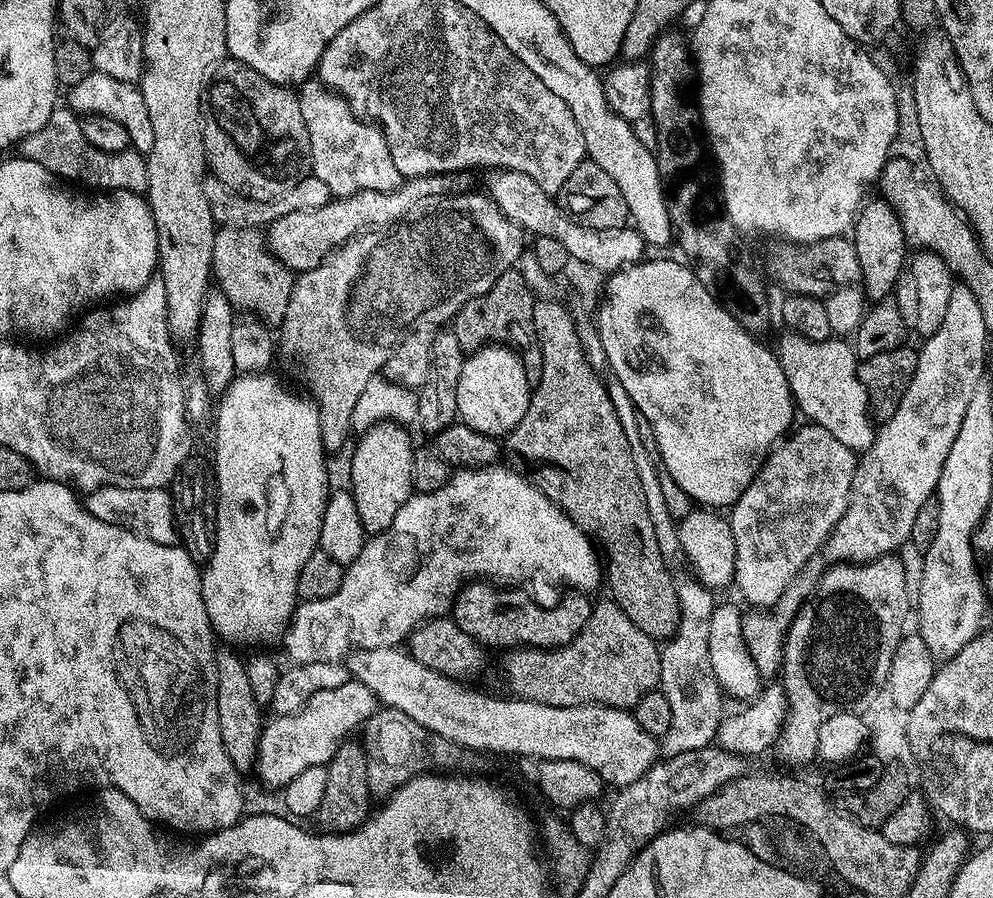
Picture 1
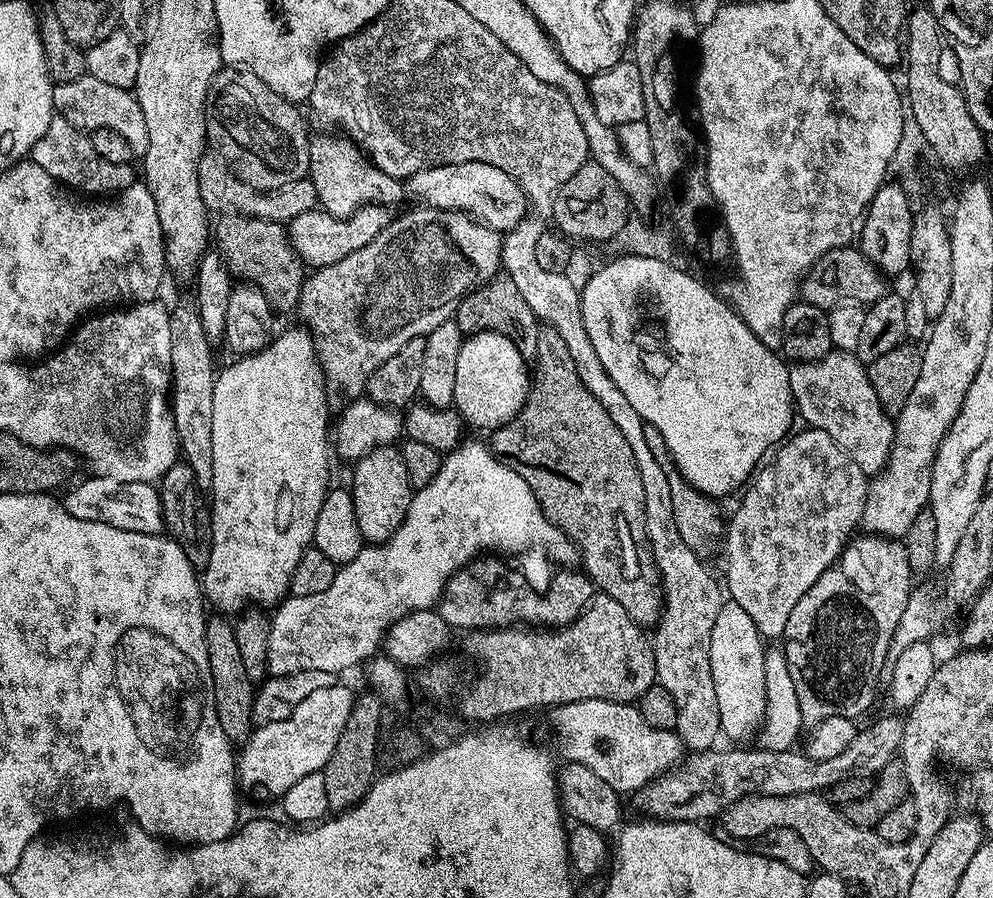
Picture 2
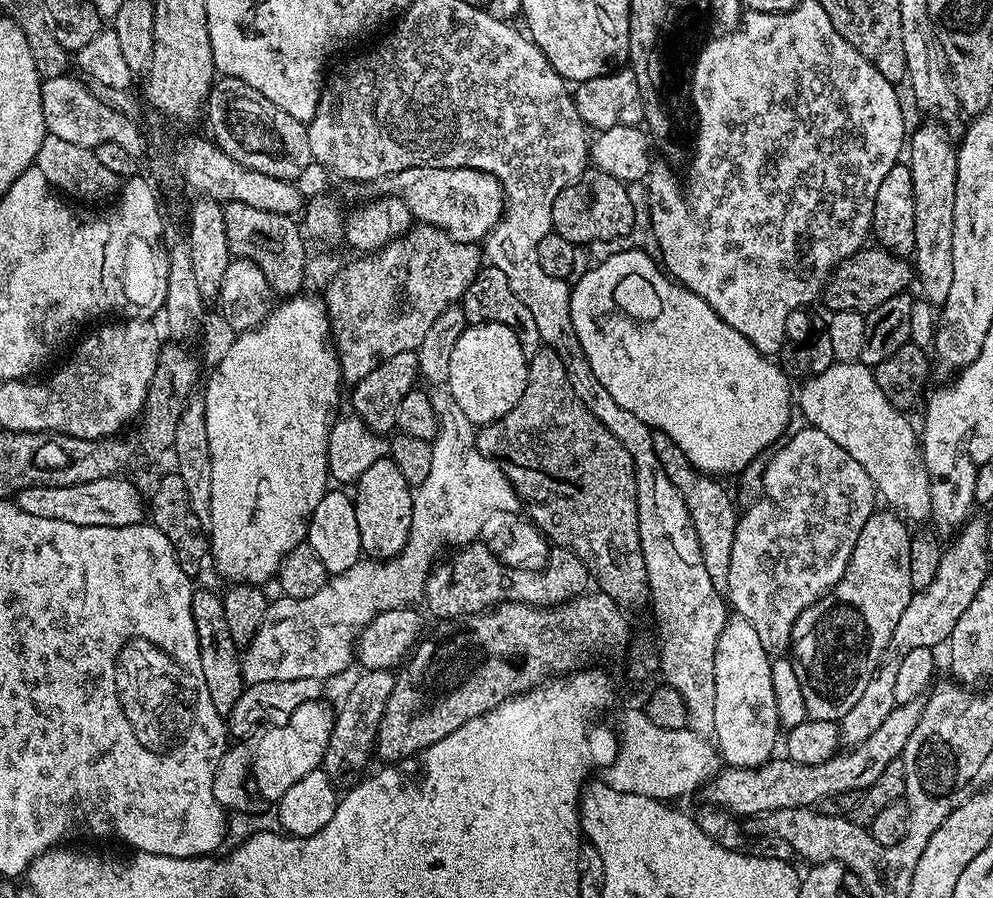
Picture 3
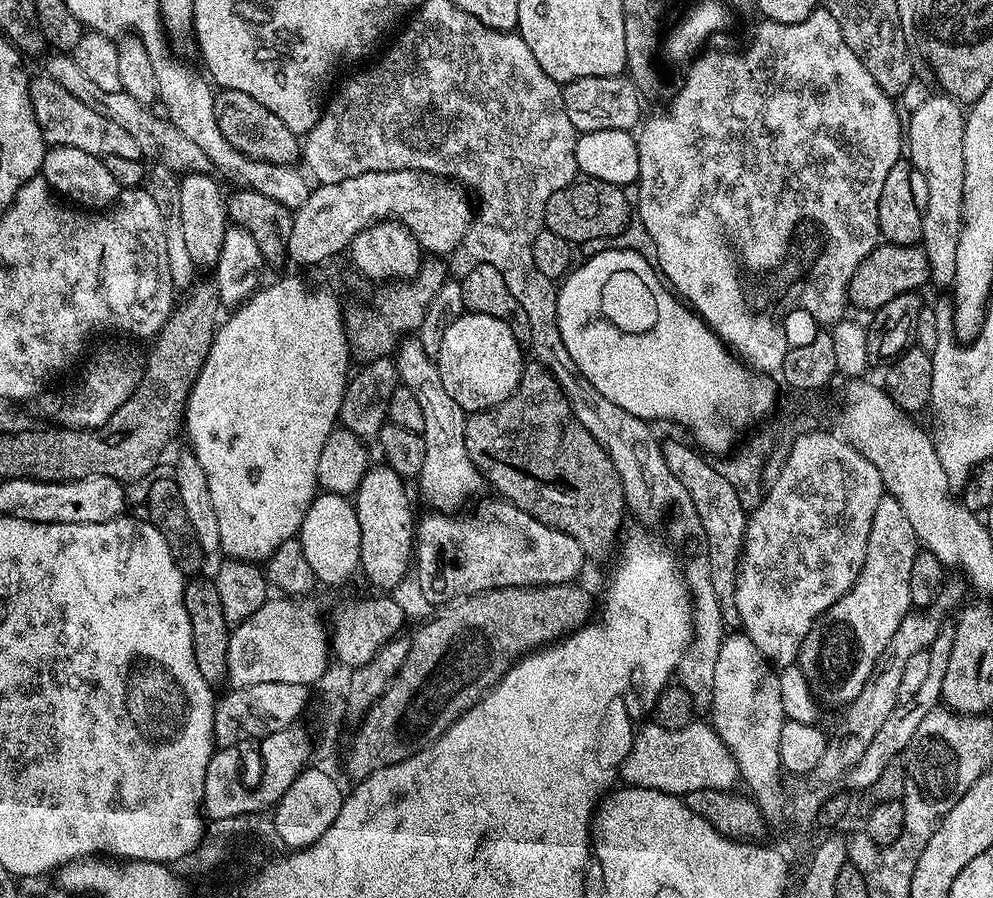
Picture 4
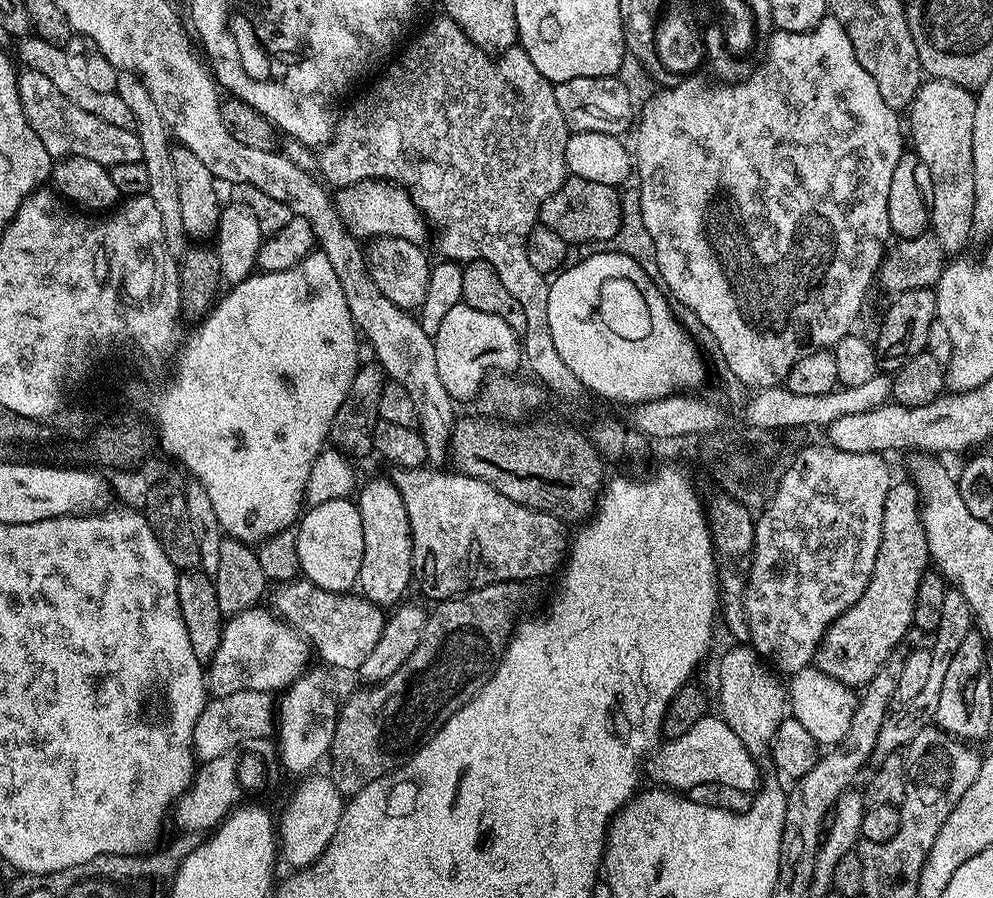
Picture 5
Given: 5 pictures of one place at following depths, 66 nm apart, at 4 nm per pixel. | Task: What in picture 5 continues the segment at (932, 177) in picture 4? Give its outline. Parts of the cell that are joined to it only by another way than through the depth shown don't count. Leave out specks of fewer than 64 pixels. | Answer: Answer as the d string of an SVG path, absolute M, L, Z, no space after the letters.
M925 79L921 83L920 89L916 91L916 97L912 99L910 113L912 112L912 136L910 132L910 144L914 149L919 163L928 171L928 180L932 183L932 192L930 188L930 231L932 235L938 238L938 242L943 246L945 253L956 254L960 247L967 242L968 236L973 235L972 215L974 214L974 110L976 109L975 95L969 89L958 86L954 82L945 80Z

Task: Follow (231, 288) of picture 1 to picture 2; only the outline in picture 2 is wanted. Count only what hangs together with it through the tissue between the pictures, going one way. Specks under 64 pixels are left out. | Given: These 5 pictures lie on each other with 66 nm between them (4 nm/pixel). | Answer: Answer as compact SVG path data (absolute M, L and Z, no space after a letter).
M229 211L221 215L220 220L214 224L214 248L220 253L226 262L228 271L237 281L253 284L272 304L273 313L288 312L297 307L302 294L302 286L306 279L306 265L300 259L300 255L294 250L294 246L288 241L288 230L283 223L278 221L266 221L262 217L246 216L237 211Z

